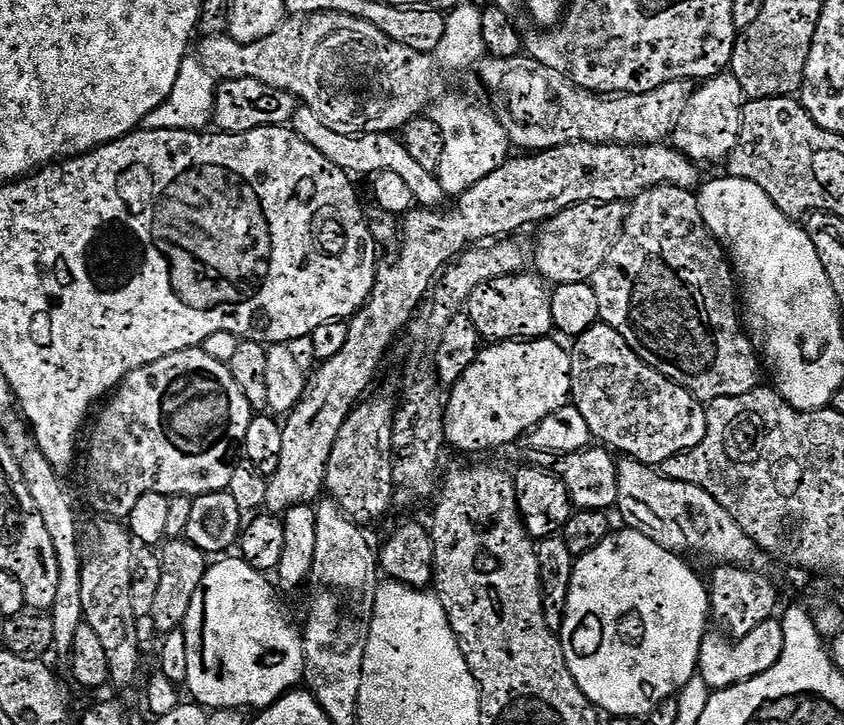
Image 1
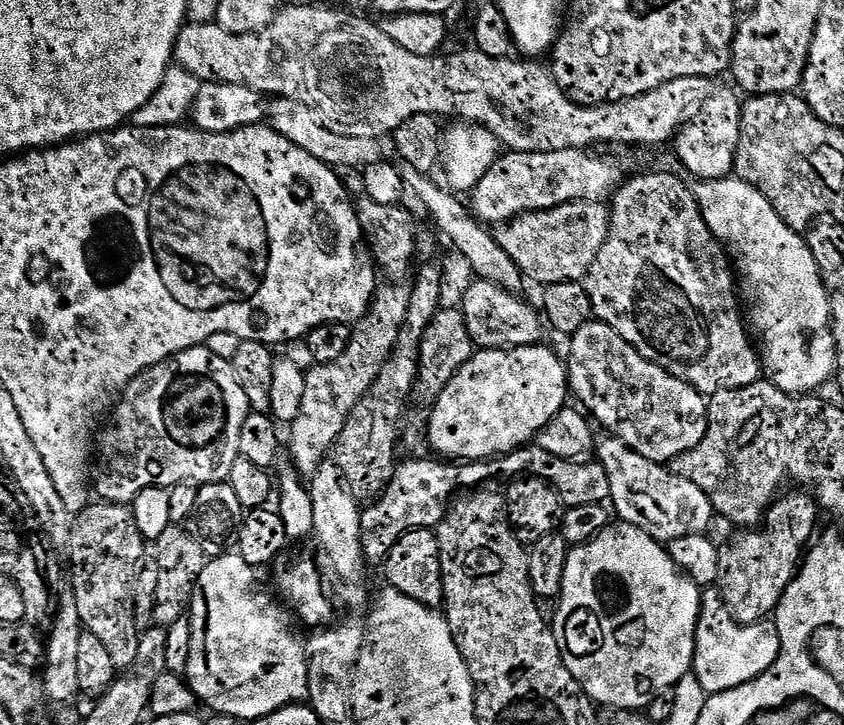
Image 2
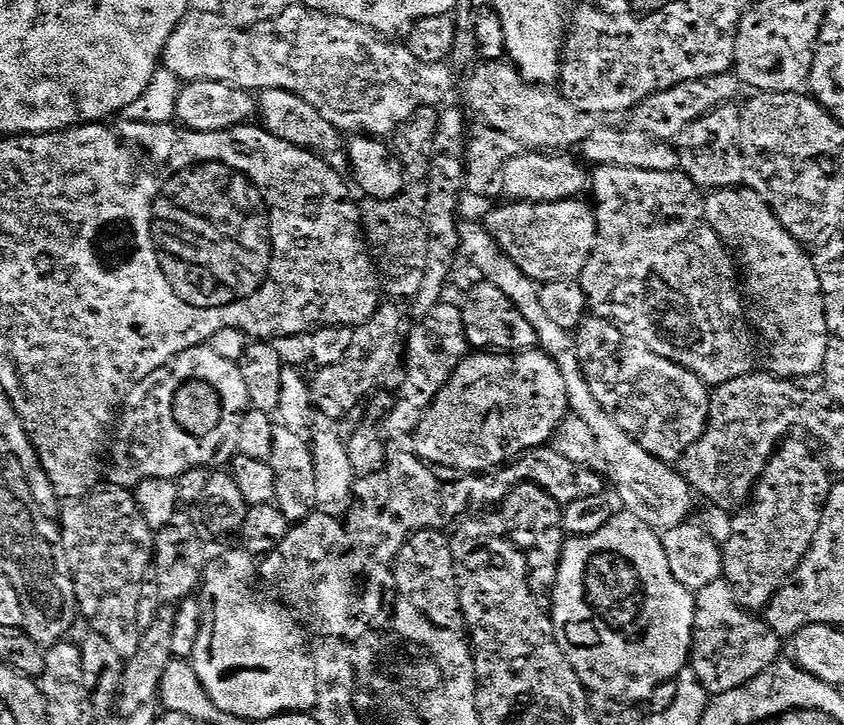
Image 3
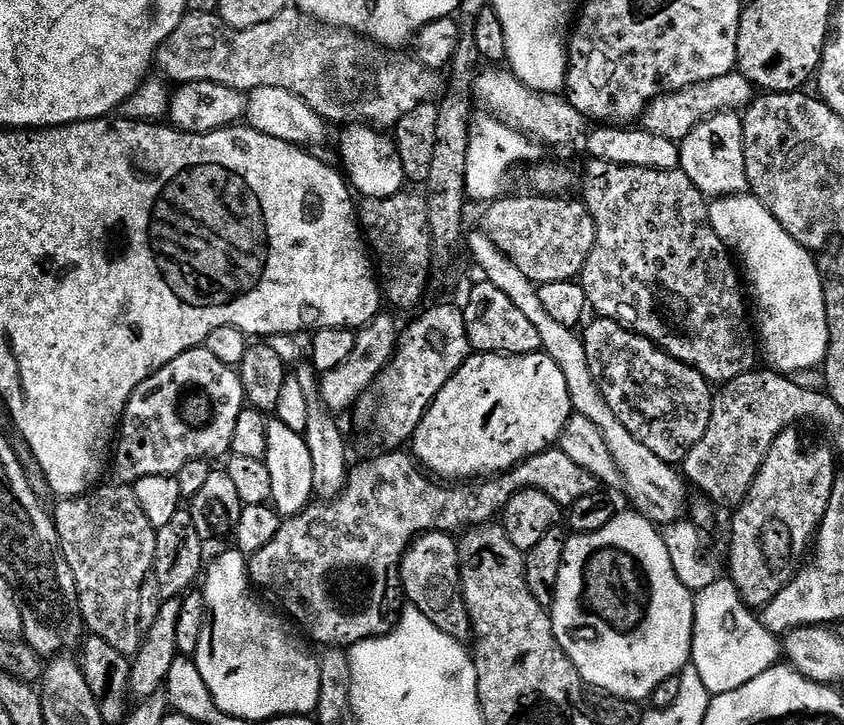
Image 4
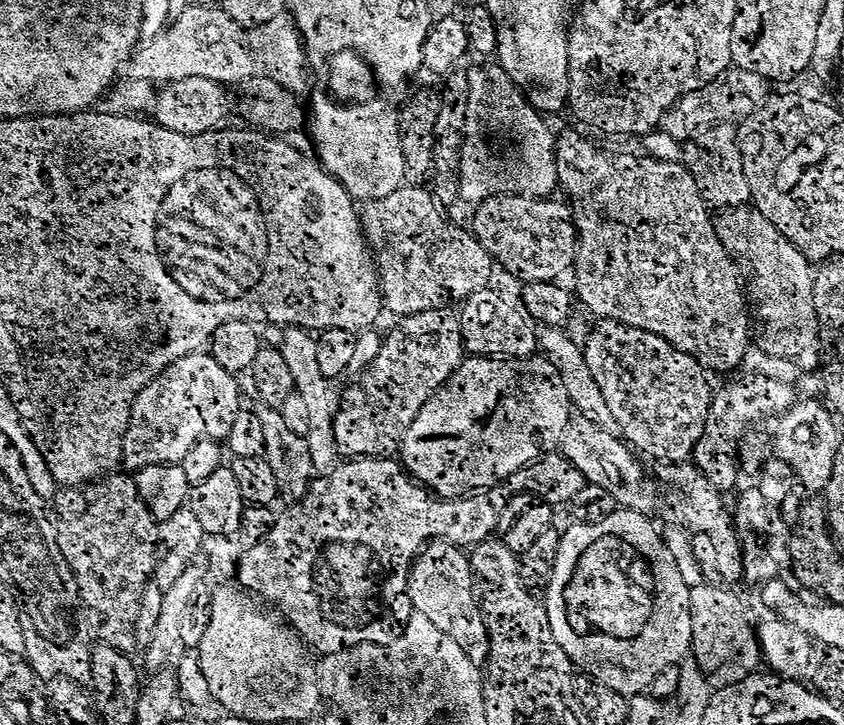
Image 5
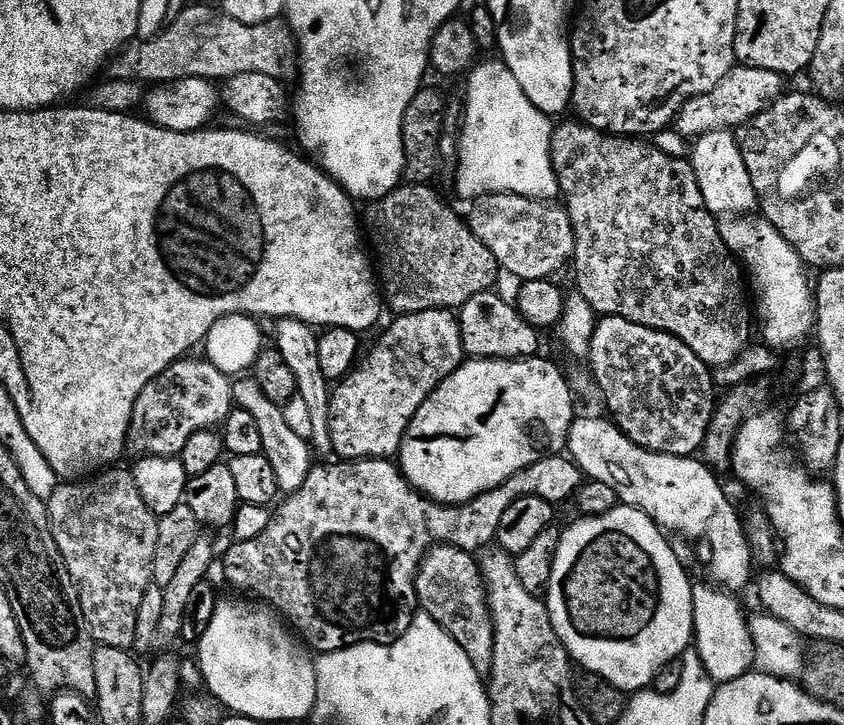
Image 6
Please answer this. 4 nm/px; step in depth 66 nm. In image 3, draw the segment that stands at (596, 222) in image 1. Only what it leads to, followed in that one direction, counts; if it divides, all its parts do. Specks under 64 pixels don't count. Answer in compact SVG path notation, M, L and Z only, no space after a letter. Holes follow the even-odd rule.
M583 199L563 200L549 204L529 204L527 202L504 202L488 217L482 220L484 229L494 238L494 242L515 262L537 285L549 284L555 280L576 280L582 274L586 262L596 248L596 214L591 203Z

